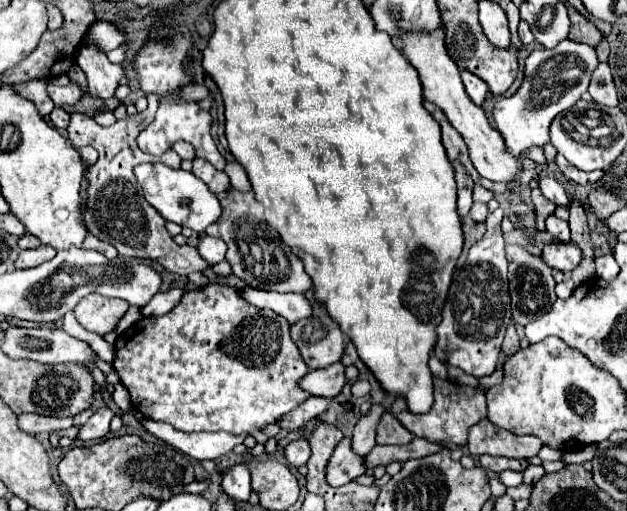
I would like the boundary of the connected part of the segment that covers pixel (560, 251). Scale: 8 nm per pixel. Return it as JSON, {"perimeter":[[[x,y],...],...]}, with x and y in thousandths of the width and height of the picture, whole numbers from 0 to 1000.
{"perimeter":[[[872,476],[863,503],[879,526],[911,534],[927,511],[927,487],[911,476]]]}

